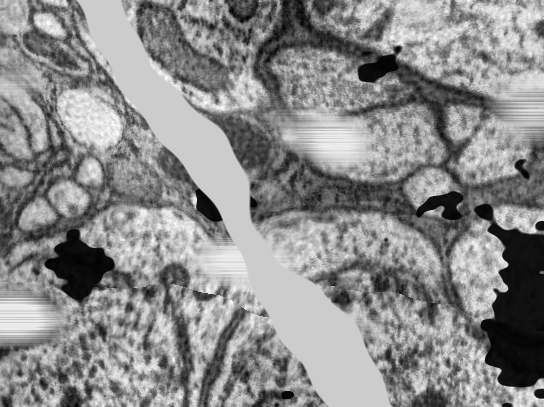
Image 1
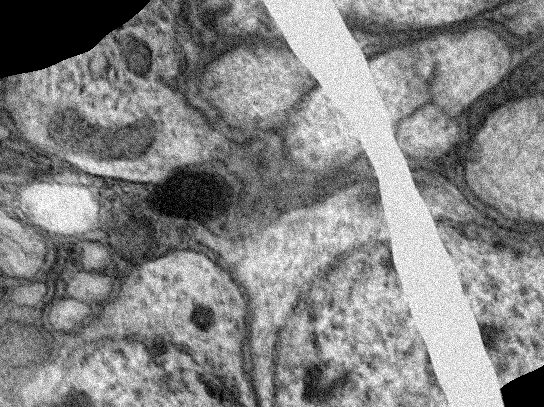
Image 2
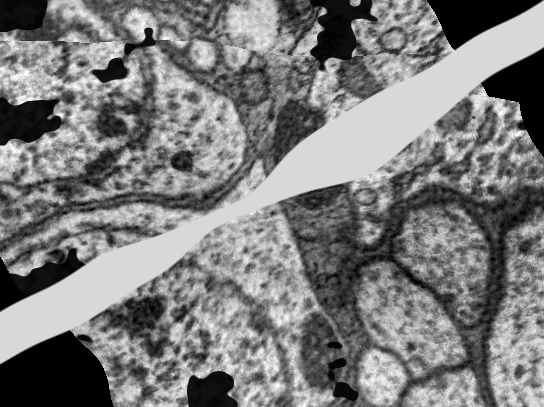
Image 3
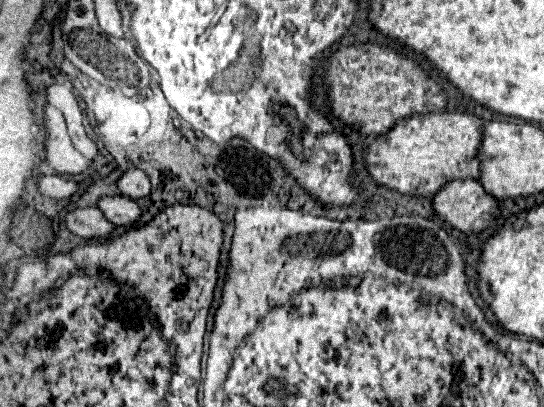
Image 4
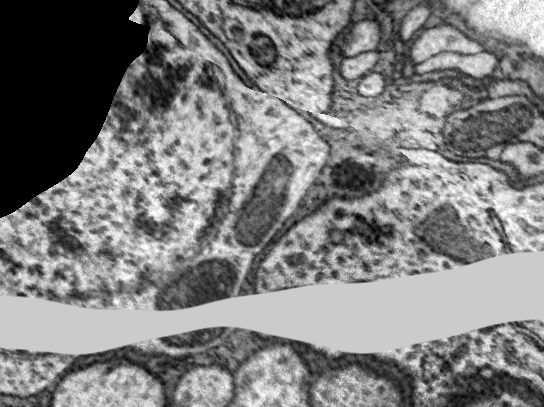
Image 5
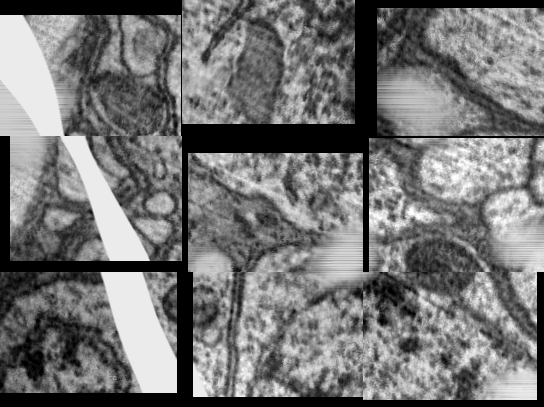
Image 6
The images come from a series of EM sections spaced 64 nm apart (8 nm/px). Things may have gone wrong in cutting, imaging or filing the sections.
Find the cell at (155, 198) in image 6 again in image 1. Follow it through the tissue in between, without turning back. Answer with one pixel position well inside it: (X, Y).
(91, 173)

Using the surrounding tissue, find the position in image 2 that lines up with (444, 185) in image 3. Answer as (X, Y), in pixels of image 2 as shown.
(199, 77)

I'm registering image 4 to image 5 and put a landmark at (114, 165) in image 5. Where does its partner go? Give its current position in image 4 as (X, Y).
(356, 395)

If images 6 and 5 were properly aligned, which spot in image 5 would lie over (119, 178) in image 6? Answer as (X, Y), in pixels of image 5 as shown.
(409, 70)

